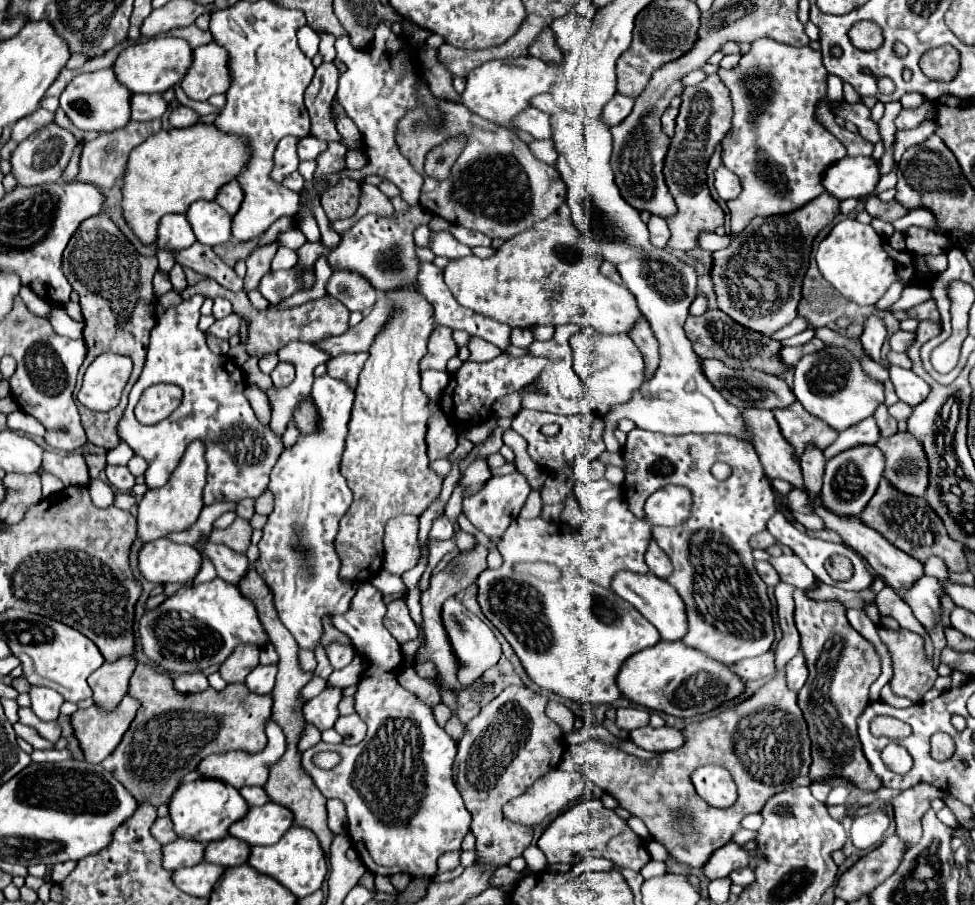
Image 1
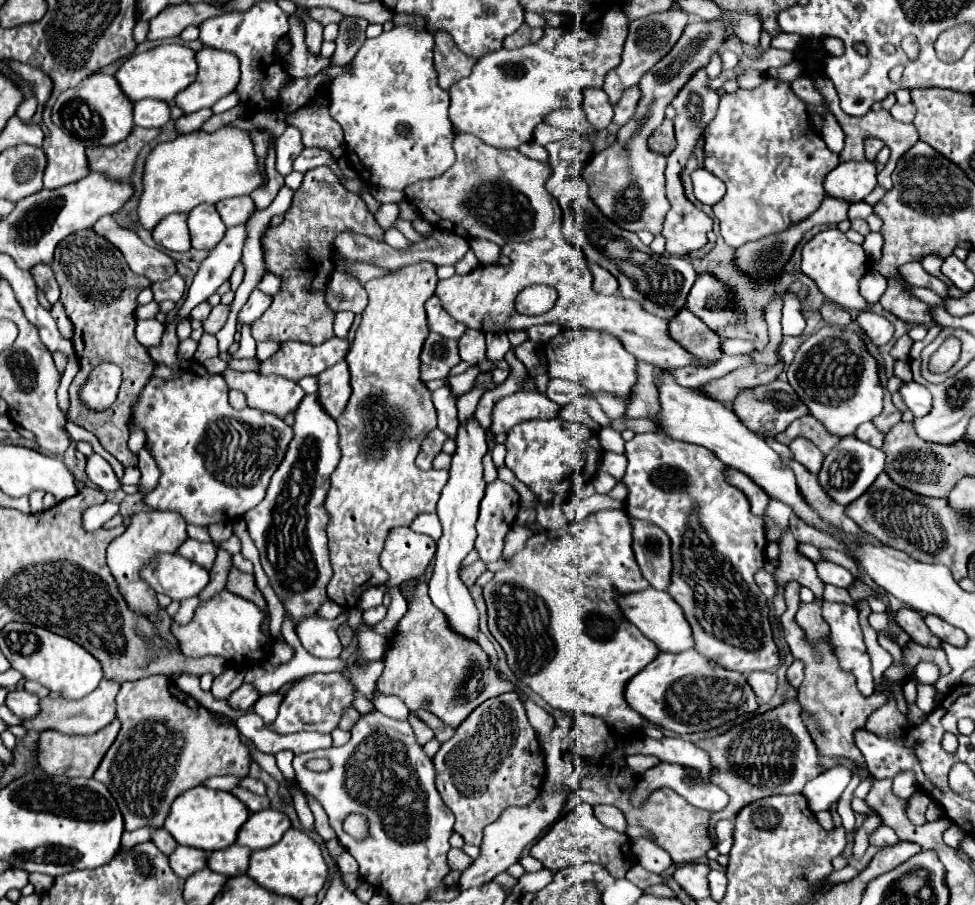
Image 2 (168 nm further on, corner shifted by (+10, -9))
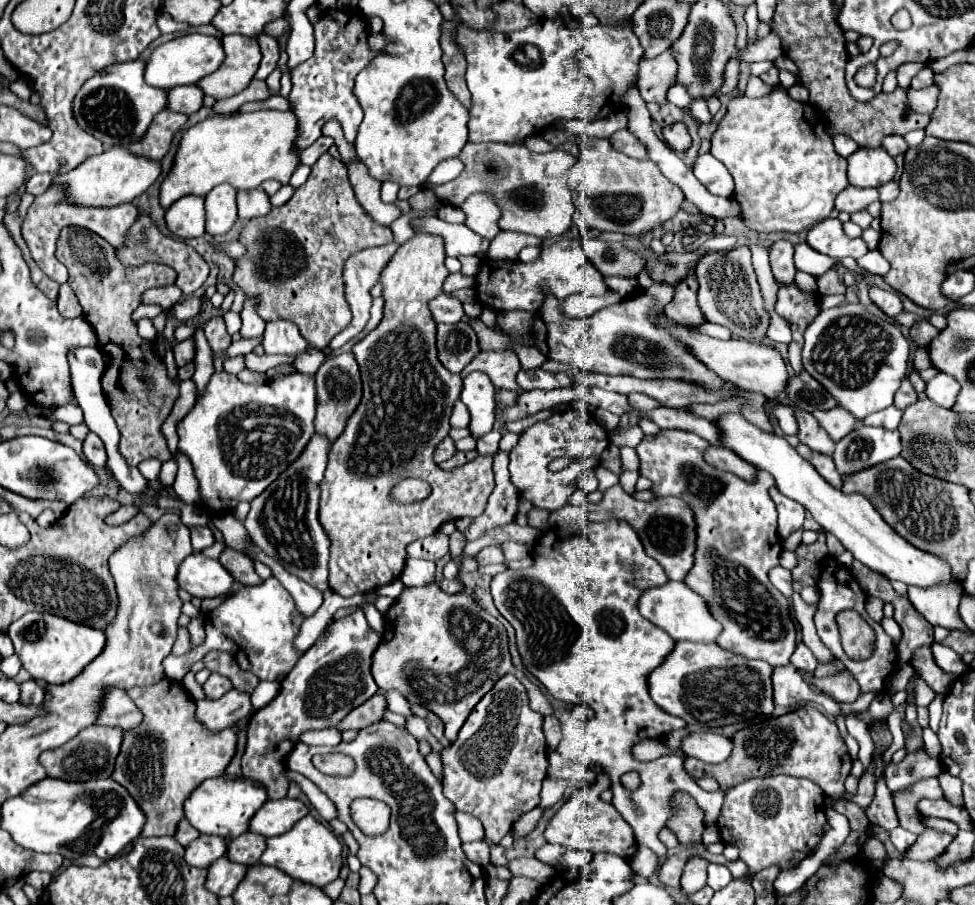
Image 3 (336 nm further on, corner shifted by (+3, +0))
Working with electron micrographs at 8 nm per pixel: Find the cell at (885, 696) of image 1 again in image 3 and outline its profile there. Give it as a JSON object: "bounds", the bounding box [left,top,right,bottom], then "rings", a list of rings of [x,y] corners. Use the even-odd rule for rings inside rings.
{"bounds":[922,727,941,758],"rings":[[[930,727],[923,729],[922,733],[926,753],[933,758],[939,758],[941,746],[937,734]]]}

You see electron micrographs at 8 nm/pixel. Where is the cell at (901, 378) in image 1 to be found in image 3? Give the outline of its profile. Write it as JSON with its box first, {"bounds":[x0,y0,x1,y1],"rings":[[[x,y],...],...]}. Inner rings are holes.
{"bounds":[925,374,959,408],"rings":[[[937,374],[925,386],[927,398],[933,400],[935,404],[941,404],[943,408],[951,408],[955,404],[957,392],[959,392],[957,380],[951,378],[951,376],[947,376],[947,374]]]}

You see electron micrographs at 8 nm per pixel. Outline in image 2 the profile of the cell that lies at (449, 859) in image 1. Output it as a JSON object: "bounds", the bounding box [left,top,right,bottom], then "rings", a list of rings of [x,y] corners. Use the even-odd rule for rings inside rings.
{"bounds":[448,849,472,871],"rings":[[[450,849],[448,861],[450,861],[450,863],[448,863],[450,869],[456,869],[456,871],[464,871],[464,869],[468,869],[470,863],[472,863],[472,859],[470,859],[462,849]]]}

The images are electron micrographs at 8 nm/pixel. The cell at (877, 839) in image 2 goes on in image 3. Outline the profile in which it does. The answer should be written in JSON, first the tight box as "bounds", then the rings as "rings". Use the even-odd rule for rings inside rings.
{"bounds":[889,826,917,852],"rings":[[[897,826],[895,830],[891,830],[891,832],[889,832],[889,836],[891,836],[893,846],[895,846],[899,852],[905,852],[905,850],[915,842],[915,838],[917,838],[917,834],[907,832],[907,830],[903,830],[901,826]]]}

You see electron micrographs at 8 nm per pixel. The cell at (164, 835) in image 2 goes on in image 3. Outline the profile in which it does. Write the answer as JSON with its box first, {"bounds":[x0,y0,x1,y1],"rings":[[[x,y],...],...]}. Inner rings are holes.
{"bounds":[175,818,199,846],"rings":[[[183,818],[181,822],[179,822],[179,828],[177,828],[177,832],[175,832],[175,840],[181,844],[181,846],[187,846],[191,840],[195,840],[199,836],[199,832]]]}

